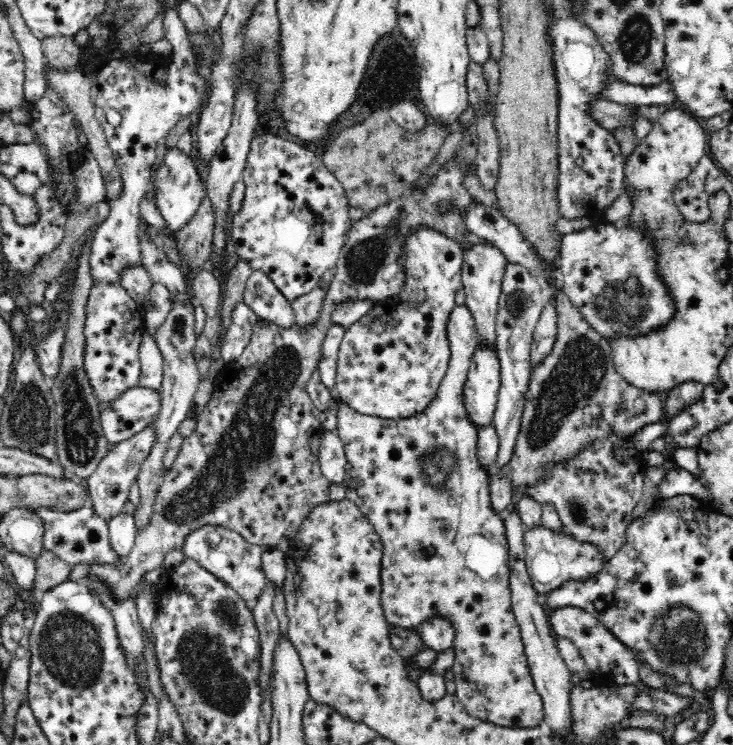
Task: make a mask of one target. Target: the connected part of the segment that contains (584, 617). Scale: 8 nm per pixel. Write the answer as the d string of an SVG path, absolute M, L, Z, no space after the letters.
M563 606L549 610L549 622L553 636L569 639L580 652L588 668L595 674L606 678L609 683L632 685L641 682L638 672L639 658L630 647L621 642L600 620L590 612L575 607Z

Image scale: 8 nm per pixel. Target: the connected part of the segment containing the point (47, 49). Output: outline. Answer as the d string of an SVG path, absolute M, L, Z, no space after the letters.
M64 35L44 37L41 49L47 58L47 65L60 73L76 68L82 52L81 46L74 42L73 37Z

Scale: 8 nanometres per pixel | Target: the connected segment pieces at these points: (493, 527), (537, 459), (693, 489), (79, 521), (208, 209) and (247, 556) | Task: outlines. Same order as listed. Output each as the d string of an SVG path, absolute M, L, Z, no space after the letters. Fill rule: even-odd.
M456 305L454 310L452 310L450 322L448 322L448 340L450 341L451 350L449 366L446 374L442 377L434 400L428 404L427 410L420 411L407 420L394 420L356 413L356 410L350 408L346 403L340 406L341 412L339 415L338 428L335 432L342 441L345 457L347 458L347 471L346 474L344 474L343 485L344 488L346 488L346 496L354 501L356 505L360 507L360 510L363 510L364 516L372 523L372 526L379 534L381 540L380 600L385 622L388 623L388 629L396 630L396 628L404 628L407 630L415 630L424 622L431 621L431 619L435 617L449 620L452 629L456 632L453 644L454 663L451 668L454 674L454 682L456 683L455 695L465 706L468 714L502 727L534 728L543 726L544 701L539 691L536 689L517 620L511 608L509 552L502 515L496 514L490 508L489 472L480 468L479 466L481 464L478 464L477 461L476 439L478 430L469 422L469 419L465 415L465 408L461 404L461 390L466 382L468 371L471 369L472 356L474 356L476 348L479 346L479 340L477 339L475 329L475 320L471 310L466 305ZM412 550L418 550L418 552L422 550L422 552L426 552L426 558L422 558L422 560L412 558L412 554L410 554Z
M558 290L556 311L558 311L558 334L551 351L530 369L527 389L524 393L524 406L516 442L510 458L507 460L508 474L512 491L528 486L536 486L550 476L554 466L566 464L572 458L587 449L598 439L611 434L626 433L628 436L640 430L640 427L658 422L666 416L664 395L658 391L648 391L634 386L615 369L613 350L609 340L604 338L584 319L579 307L562 290ZM637 399L644 400L644 412L638 413L634 404Z
M671 469L665 473L665 476L658 487L660 499L672 498L680 495L690 495L702 501L710 498L710 492L684 469Z
M91 505L73 511L59 511L55 506L24 507L39 518L43 525L43 548L57 554L70 566L76 564L104 564L120 566L122 557L110 542L108 521L100 518Z
M206 192L195 216L182 230L174 232L178 239L178 247L182 249L184 261L195 270L203 268L210 258L216 219L212 200Z
M206 525L188 534L181 549L186 558L198 561L204 568L212 571L216 577L232 585L253 608L256 597L267 578L261 563L262 545L248 542L236 530Z

